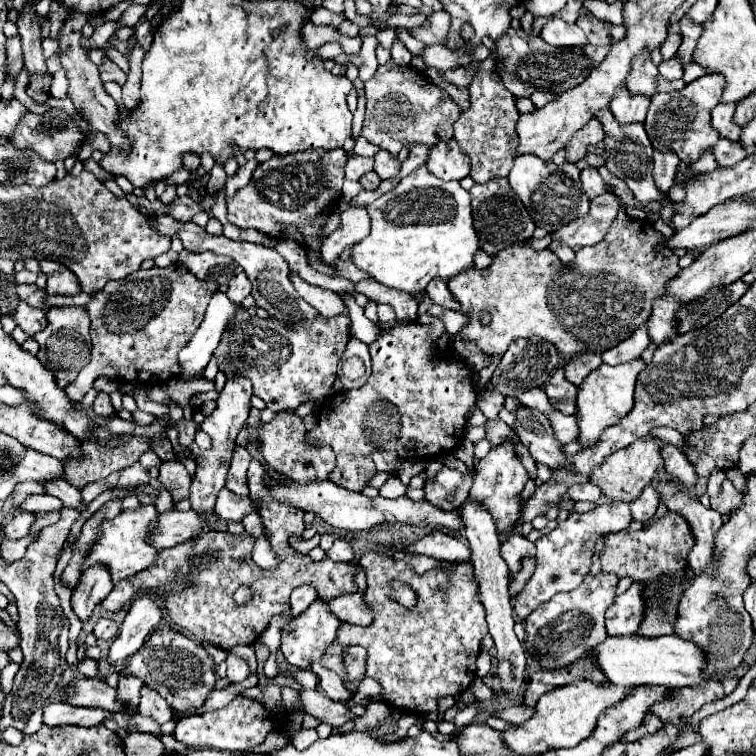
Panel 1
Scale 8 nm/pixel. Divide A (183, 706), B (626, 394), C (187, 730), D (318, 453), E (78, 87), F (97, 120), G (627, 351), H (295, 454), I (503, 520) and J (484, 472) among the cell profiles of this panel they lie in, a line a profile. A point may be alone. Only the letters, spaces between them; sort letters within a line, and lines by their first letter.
A
B
C
D H
E F
G
I J

